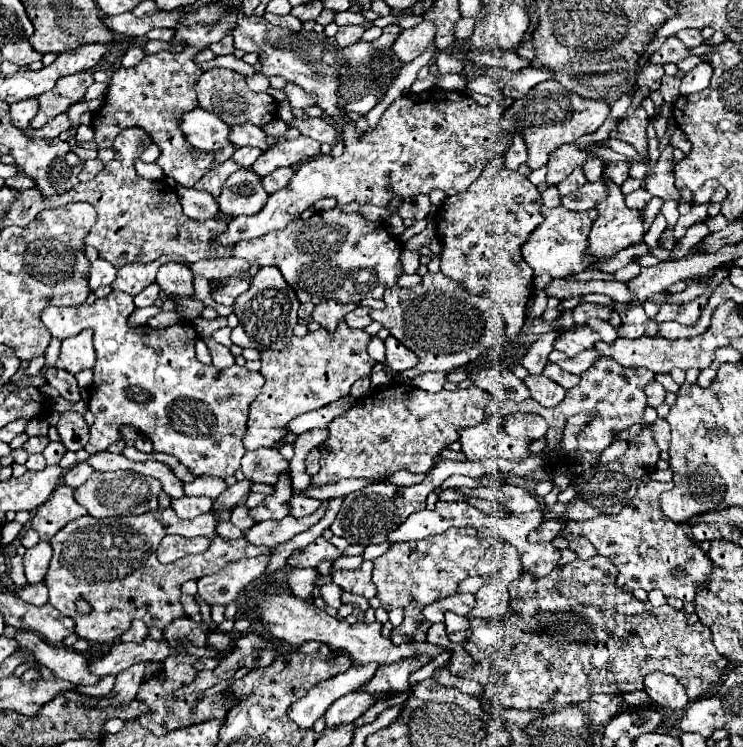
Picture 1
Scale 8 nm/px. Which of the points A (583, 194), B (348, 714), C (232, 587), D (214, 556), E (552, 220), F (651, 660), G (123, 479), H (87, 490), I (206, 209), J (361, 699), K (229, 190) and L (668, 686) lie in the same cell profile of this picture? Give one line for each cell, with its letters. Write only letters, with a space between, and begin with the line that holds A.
A
B J
C
D
E
F
G H
I
K
L

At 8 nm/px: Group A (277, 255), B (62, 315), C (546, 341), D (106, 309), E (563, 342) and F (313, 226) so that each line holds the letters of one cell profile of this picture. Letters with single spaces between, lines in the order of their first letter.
A F
B D
C
E

